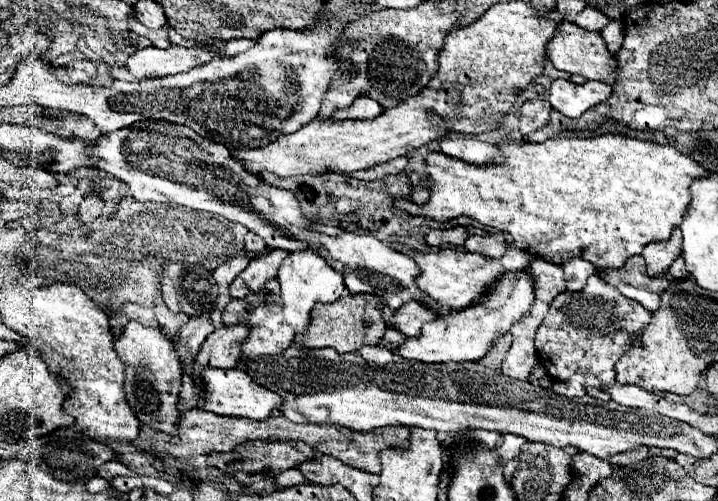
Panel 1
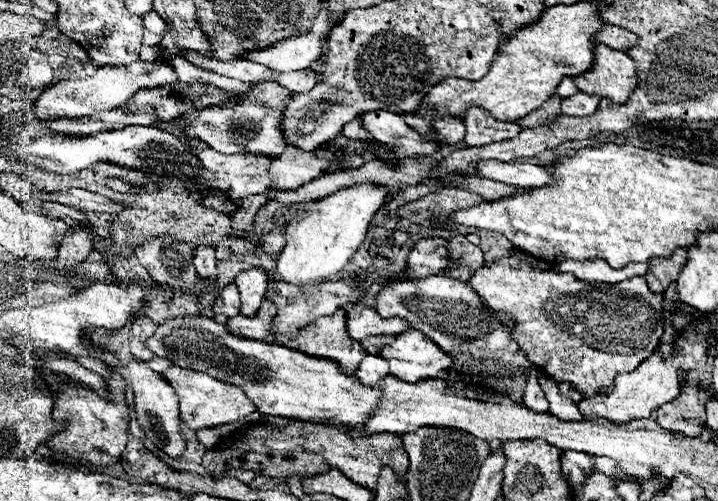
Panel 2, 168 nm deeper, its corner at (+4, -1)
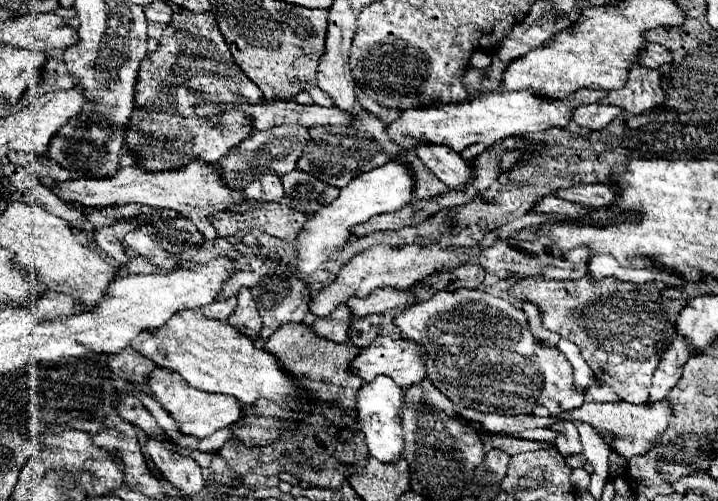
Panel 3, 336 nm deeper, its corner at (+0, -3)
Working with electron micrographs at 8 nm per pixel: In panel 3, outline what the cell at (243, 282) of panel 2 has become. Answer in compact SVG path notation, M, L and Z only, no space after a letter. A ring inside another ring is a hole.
M248 287L240 289L240 293L238 293L238 309L230 315L228 323L232 323L232 327L238 327L240 331L244 331L244 335L248 335L250 339L258 339L262 319L260 319L260 313L256 309L256 303L254 303L252 293L250 293Z

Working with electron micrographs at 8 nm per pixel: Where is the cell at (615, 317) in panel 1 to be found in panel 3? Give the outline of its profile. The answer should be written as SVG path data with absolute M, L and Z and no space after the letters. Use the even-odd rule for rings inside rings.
M582 277L576 281L554 281L554 279L520 279L510 287L510 295L516 301L528 301L534 303L542 313L542 325L548 331L558 333L560 337L576 343L580 349L580 355L586 359L590 369L596 373L596 379L624 399L632 403L646 403L648 401L648 389L652 383L652 375L658 367L662 351L672 343L674 331L676 331L676 317L680 307L684 307L684 301L680 299L666 299L660 295L664 289L664 283L624 283L618 279L602 279L600 283Z

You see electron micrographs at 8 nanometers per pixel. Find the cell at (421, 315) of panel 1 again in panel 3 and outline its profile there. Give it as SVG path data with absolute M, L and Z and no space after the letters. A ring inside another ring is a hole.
M344 305L344 307L338 307L332 315L324 319L316 319L312 323L312 329L316 331L316 335L324 335L324 339L332 339L336 343L348 343L352 321L354 321L352 311L348 305Z

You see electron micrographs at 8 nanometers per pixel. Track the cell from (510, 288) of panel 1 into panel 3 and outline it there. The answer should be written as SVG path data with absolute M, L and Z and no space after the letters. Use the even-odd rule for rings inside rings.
M376 337L374 343L366 349L362 349L362 353L354 359L352 369L366 381L370 383L376 375L388 375L392 377L402 389L408 389L412 385L418 385L422 379L426 379L426 347L422 347L420 343L408 341L408 339L390 339L390 337Z

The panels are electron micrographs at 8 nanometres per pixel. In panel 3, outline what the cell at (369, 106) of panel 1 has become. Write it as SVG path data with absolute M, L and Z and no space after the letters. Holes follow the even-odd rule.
M416 143L414 153L448 187L464 187L464 183L468 183L468 163L450 147Z

